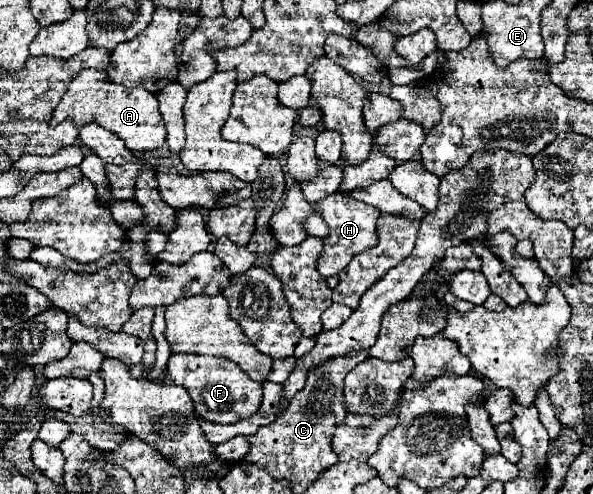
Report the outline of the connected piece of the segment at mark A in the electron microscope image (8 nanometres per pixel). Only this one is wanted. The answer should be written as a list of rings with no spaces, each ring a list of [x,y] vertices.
[[[81,70],[81,74],[73,78],[65,96],[57,104],[49,124],[55,126],[65,118],[71,118],[77,126],[83,126],[85,122],[101,124],[103,128],[117,134],[131,152],[159,148],[163,146],[167,136],[155,94],[141,86],[127,88],[121,84],[109,84],[107,74],[103,70]]]

